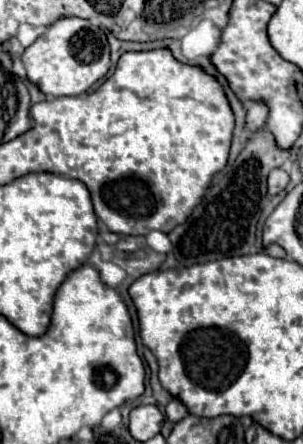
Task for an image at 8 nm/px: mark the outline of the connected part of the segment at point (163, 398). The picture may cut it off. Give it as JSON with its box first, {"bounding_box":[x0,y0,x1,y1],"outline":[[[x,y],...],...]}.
{"bounding_box":[145,356,173,406],"outline":[[[145,356],[145,358],[147,358],[147,364],[151,368],[149,382],[151,382],[151,388],[153,388],[153,396],[155,396],[155,400],[157,400],[159,406],[167,406],[173,400],[173,396],[165,388],[161,388],[159,380],[157,380],[157,362],[155,362],[155,358],[153,356]]]}

